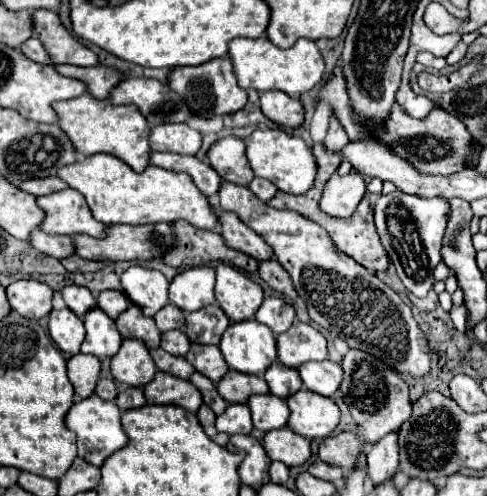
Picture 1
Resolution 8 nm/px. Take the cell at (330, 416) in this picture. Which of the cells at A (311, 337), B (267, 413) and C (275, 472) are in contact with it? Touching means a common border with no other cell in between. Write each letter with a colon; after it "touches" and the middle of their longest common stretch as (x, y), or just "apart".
A: apart
B: touches (288, 409)
C: apart

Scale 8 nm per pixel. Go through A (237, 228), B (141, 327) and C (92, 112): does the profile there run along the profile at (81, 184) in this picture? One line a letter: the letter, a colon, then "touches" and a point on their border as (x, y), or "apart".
A: touches (218, 220)
B: apart
C: touches (118, 159)

